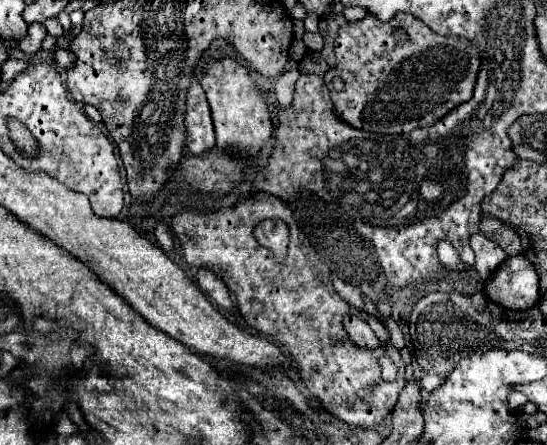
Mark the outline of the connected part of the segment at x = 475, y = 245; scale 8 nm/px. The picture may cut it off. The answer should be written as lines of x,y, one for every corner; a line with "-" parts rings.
481,232
471,236
471,248
477,260
477,278
485,282
491,276
491,270
495,270
495,266
499,266
499,262
505,260
505,250
501,250
495,242
485,238

